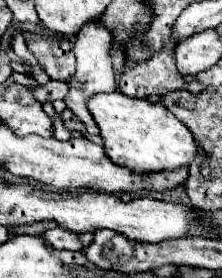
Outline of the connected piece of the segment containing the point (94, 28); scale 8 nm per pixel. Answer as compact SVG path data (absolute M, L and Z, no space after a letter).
M90 22L86 26L82 26L82 30L76 34L76 46L74 46L74 54L76 54L76 74L72 76L70 80L70 92L66 96L66 106L78 116L78 120L86 126L88 134L100 134L98 130L98 124L94 122L86 102L88 98L96 96L96 94L108 94L108 92L116 92L116 76L114 76L114 70L112 70L112 62L110 62L110 32L96 24L96 22Z

